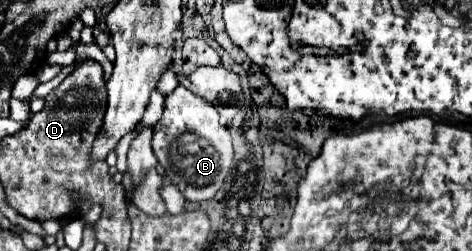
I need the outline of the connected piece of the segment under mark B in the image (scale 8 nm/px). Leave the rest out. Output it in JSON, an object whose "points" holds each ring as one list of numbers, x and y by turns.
{"points":[[177,86,165,98,163,116,155,124,153,152,159,164,165,168,165,176,179,186,189,202,211,200,231,172,233,162,231,136,219,122,217,110,209,102,189,92,185,86]]}

